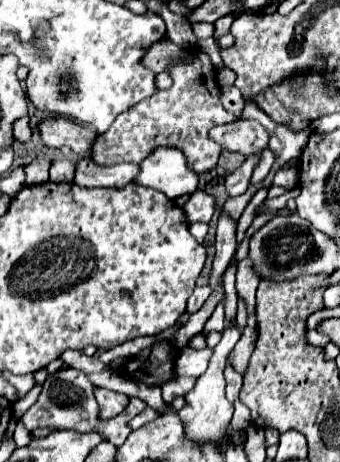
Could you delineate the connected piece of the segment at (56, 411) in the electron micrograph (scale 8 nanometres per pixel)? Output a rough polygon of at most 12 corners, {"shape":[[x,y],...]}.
{"shape":[[74,368],[44,382],[20,418],[36,428],[102,432],[114,446],[146,408],[130,398],[110,420],[98,418],[92,382]]}

